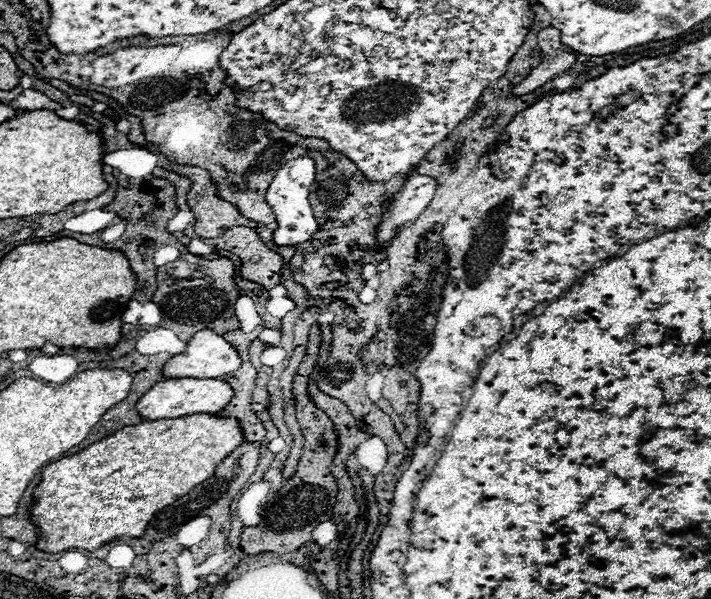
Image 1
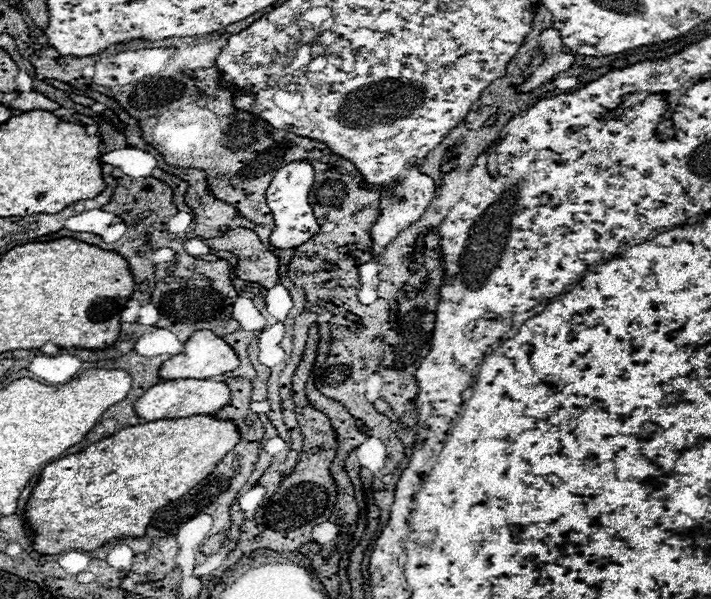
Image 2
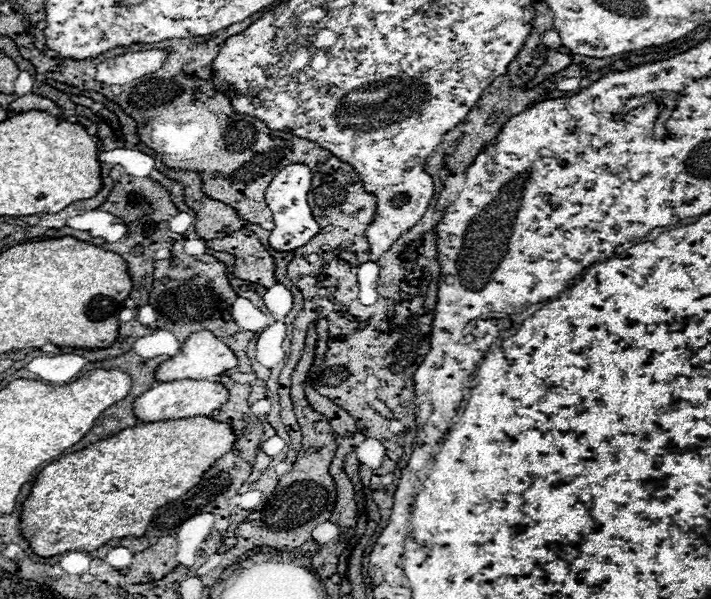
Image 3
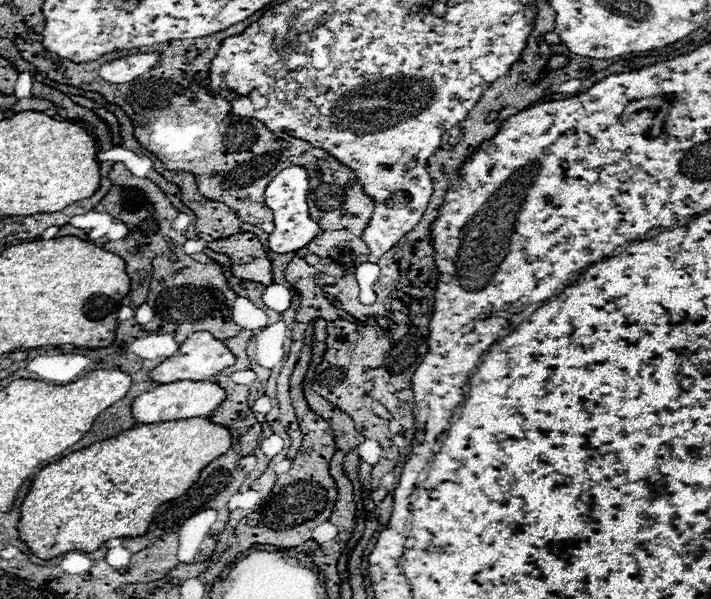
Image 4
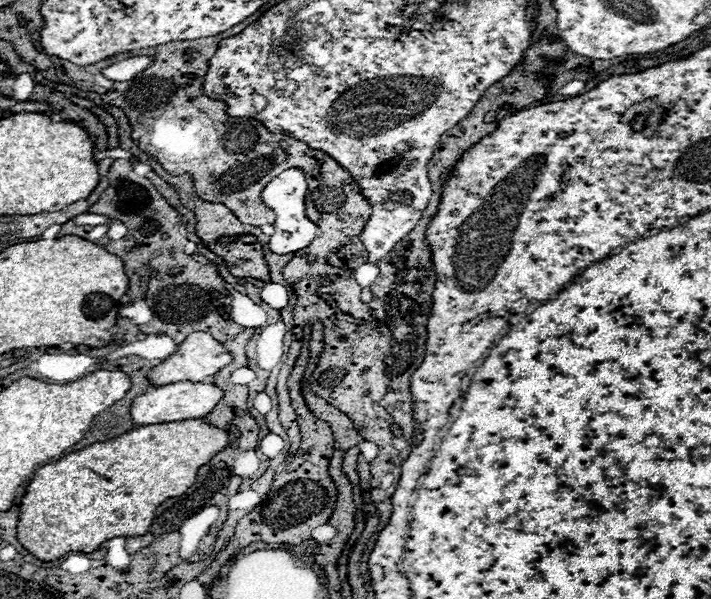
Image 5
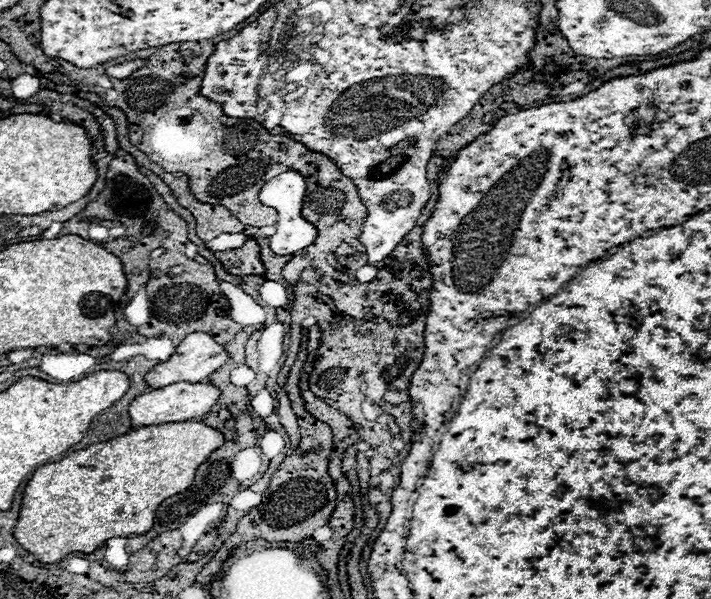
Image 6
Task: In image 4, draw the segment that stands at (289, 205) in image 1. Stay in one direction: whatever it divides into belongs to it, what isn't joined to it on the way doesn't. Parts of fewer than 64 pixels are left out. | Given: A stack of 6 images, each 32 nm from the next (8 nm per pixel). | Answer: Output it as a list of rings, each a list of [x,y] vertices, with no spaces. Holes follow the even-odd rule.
[[[290,166],[282,170],[278,176],[274,176],[268,188],[264,190],[264,200],[274,212],[274,232],[270,234],[270,240],[268,240],[270,250],[278,254],[296,252],[320,234],[318,224],[310,218],[310,212],[308,212],[308,204],[306,204],[308,188],[310,188],[308,170],[304,166]]]

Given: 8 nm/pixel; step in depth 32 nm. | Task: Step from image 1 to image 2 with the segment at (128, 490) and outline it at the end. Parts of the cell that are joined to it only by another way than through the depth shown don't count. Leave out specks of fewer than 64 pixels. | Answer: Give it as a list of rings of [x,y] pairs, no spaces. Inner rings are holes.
[[[208,414],[156,420],[122,428],[110,438],[90,444],[78,454],[60,458],[44,466],[28,504],[26,522],[34,528],[34,550],[40,554],[58,554],[64,550],[92,552],[112,538],[140,538],[146,532],[156,510],[188,494],[198,482],[208,478],[216,464],[240,442],[234,420],[218,420]]]

